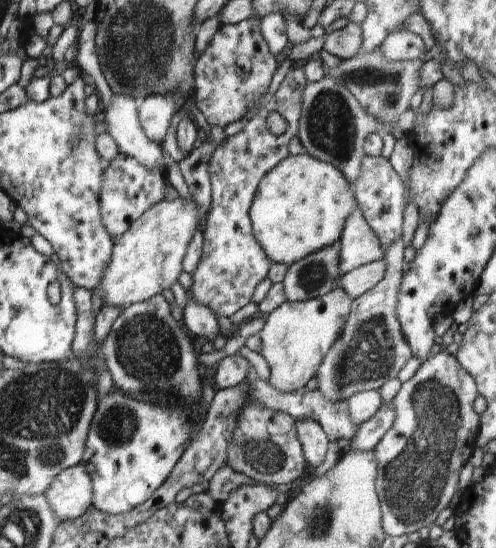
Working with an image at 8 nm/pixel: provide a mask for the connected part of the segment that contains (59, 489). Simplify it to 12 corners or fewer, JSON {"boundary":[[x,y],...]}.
{"boundary":[[66,468],[44,495],[60,521],[92,505],[91,477]]}

